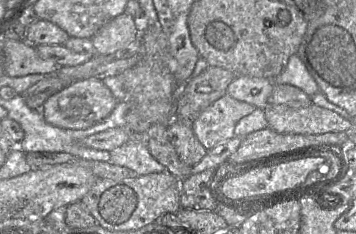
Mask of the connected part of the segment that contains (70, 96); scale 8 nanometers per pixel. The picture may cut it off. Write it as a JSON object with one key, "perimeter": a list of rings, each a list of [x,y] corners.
{"perimeter":[[[89,78],[72,83],[50,96],[43,104],[42,115],[55,127],[82,130],[105,119],[116,104],[116,98],[102,80]]]}

